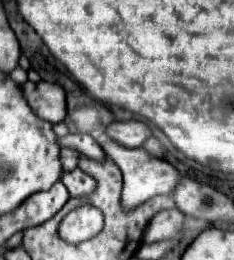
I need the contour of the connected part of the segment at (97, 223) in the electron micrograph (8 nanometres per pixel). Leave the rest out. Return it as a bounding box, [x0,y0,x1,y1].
[58,204,104,242]

